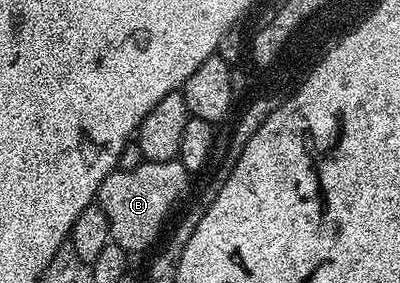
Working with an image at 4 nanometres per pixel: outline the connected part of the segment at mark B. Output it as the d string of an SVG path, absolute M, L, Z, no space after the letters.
M177 159L154 163L142 161L135 169L118 169L110 173L97 190L99 205L103 213L107 213L110 240L118 243L127 253L147 250L156 241L169 210L184 193L189 179L190 172Z

